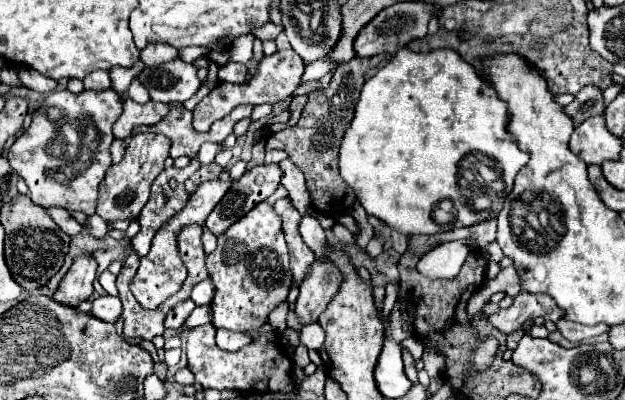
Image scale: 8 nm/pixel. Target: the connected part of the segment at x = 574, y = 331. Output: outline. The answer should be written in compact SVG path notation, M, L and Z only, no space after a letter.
M561 318L557 322L557 330L569 340L569 342L583 342L583 340L589 340L597 334L603 334L609 330L607 324L597 324L597 326L583 326L583 324L575 324L575 322L569 322L565 318Z

